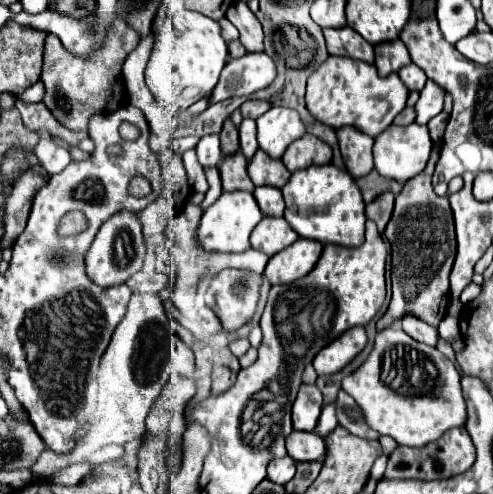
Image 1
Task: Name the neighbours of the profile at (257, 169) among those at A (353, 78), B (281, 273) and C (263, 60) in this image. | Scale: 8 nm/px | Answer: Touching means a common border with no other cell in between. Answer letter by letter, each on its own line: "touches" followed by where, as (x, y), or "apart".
A: apart
B: apart
C: apart

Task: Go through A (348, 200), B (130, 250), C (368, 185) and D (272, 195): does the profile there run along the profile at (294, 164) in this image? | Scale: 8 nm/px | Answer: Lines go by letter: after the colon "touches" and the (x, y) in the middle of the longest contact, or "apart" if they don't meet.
A: touches (311, 165)
B: apart
C: apart
D: apart

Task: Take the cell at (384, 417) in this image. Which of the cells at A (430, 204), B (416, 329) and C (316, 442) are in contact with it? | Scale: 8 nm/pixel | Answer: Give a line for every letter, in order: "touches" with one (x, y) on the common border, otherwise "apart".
A: touches (388, 327)
B: touches (413, 337)
C: apart

